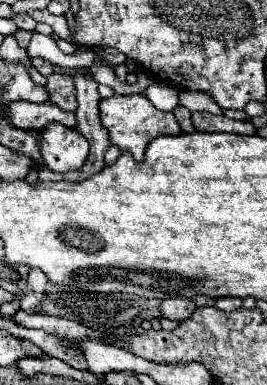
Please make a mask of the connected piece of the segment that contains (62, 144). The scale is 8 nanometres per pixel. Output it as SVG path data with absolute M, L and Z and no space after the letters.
M51 123L41 131L43 163L57 173L81 169L89 155L89 145L83 135L61 123Z

